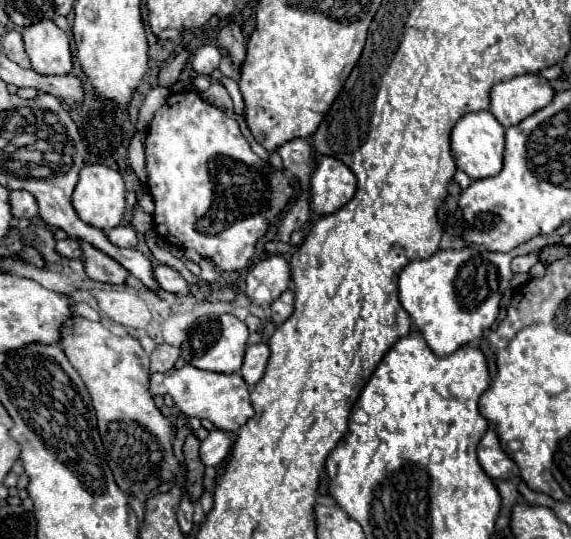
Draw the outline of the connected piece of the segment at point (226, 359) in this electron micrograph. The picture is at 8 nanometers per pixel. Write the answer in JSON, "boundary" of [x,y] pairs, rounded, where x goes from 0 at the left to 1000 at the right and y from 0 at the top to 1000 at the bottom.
{"boundary":[[[391,581],[391,584],[359,584],[349,588],[335,610],[331,622],[324,629],[324,636],[317,640],[320,651],[320,666],[345,681],[345,685],[359,685],[359,688],[380,688],[380,692],[412,692],[422,685],[426,677],[426,659],[429,659],[429,644],[433,644],[433,625],[436,625],[436,610],[426,596],[419,596],[412,584],[405,581]]]}

